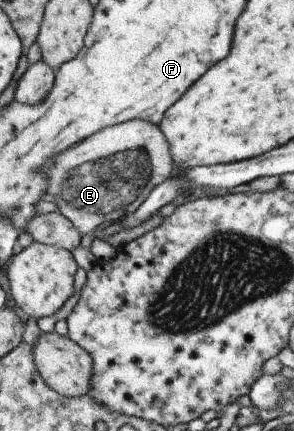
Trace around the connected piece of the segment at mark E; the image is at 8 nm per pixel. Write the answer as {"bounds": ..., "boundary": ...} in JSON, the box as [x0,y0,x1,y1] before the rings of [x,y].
{"bounds":[41,119,173,237],"boundary":[[[139,119],[128,120],[108,126],[90,134],[68,149],[49,157],[41,165],[41,174],[45,177],[45,194],[79,233],[80,237],[92,233],[104,222],[116,223],[127,213],[132,213],[146,199],[146,196],[170,177],[173,161],[164,136],[156,125]]]}

